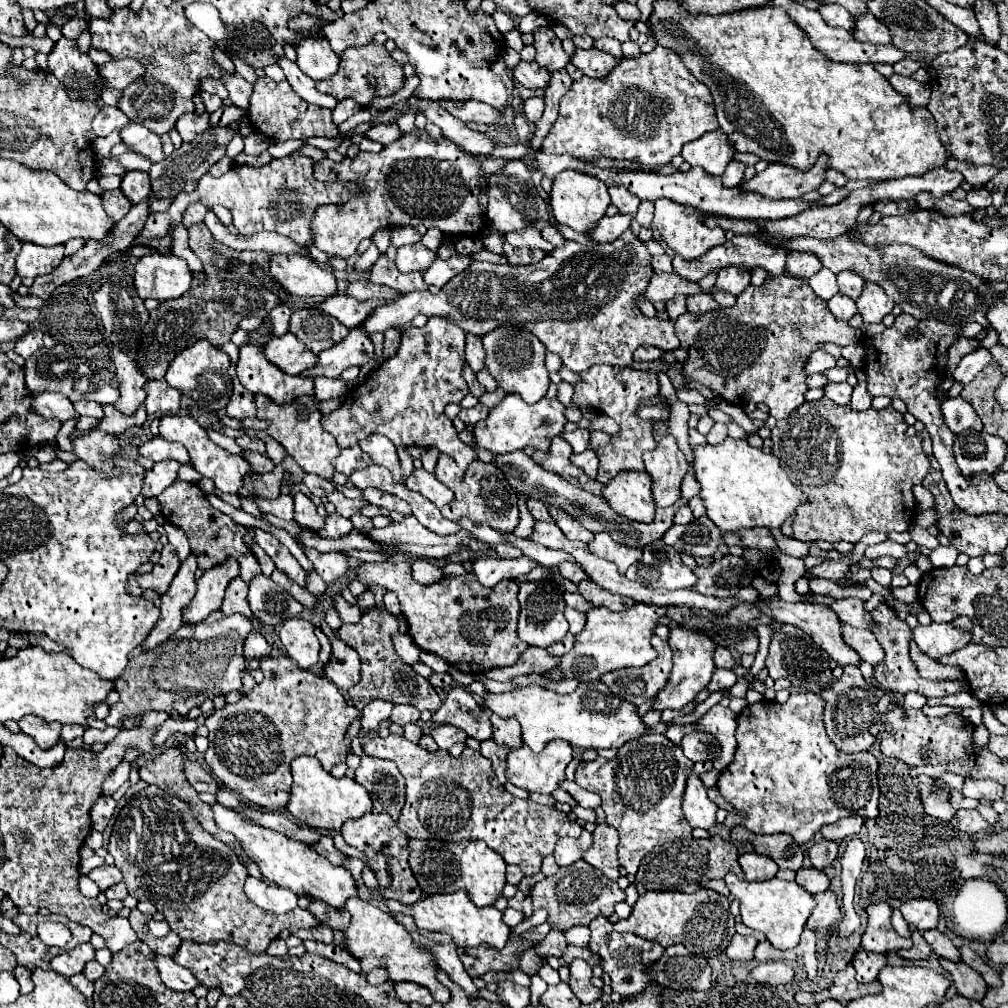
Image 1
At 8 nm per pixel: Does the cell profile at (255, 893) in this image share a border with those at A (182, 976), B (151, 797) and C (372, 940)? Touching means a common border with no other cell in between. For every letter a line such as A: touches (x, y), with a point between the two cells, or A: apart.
A: apart
B: touches (260, 906)
C: apart

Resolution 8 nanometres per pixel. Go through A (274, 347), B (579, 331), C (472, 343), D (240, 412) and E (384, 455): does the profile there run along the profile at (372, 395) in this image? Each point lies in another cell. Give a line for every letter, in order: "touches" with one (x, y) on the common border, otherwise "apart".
A: apart
B: touches (449, 322)
C: touches (464, 349)
D: apart
E: touches (372, 434)

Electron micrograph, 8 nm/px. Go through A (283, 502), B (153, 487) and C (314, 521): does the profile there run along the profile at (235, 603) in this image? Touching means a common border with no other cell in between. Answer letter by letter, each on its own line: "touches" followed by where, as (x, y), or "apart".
A: apart
B: apart
C: apart

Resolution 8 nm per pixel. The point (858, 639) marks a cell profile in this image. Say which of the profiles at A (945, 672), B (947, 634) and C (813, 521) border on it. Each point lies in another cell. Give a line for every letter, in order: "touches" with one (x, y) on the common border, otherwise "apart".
A: apart
B: apart
C: apart

